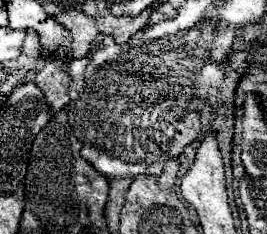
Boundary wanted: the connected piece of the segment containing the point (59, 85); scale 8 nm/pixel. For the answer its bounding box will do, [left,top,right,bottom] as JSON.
[36,51,70,113]

